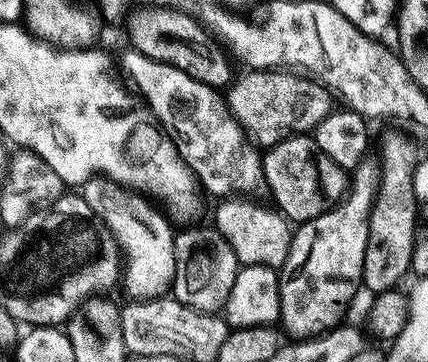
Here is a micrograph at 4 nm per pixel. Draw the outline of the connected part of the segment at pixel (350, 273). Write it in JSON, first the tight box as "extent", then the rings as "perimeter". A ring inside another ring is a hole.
{"extent":[279,197,372,341],"perimeter":[[[345,197],[340,203],[329,207],[327,212],[303,221],[295,229],[290,254],[283,268],[279,269],[280,278],[280,319],[283,331],[297,341],[323,336],[341,323],[348,312],[348,303],[362,288],[362,262],[366,258],[366,238],[370,235],[368,216],[372,210],[366,210],[366,204]]]}

